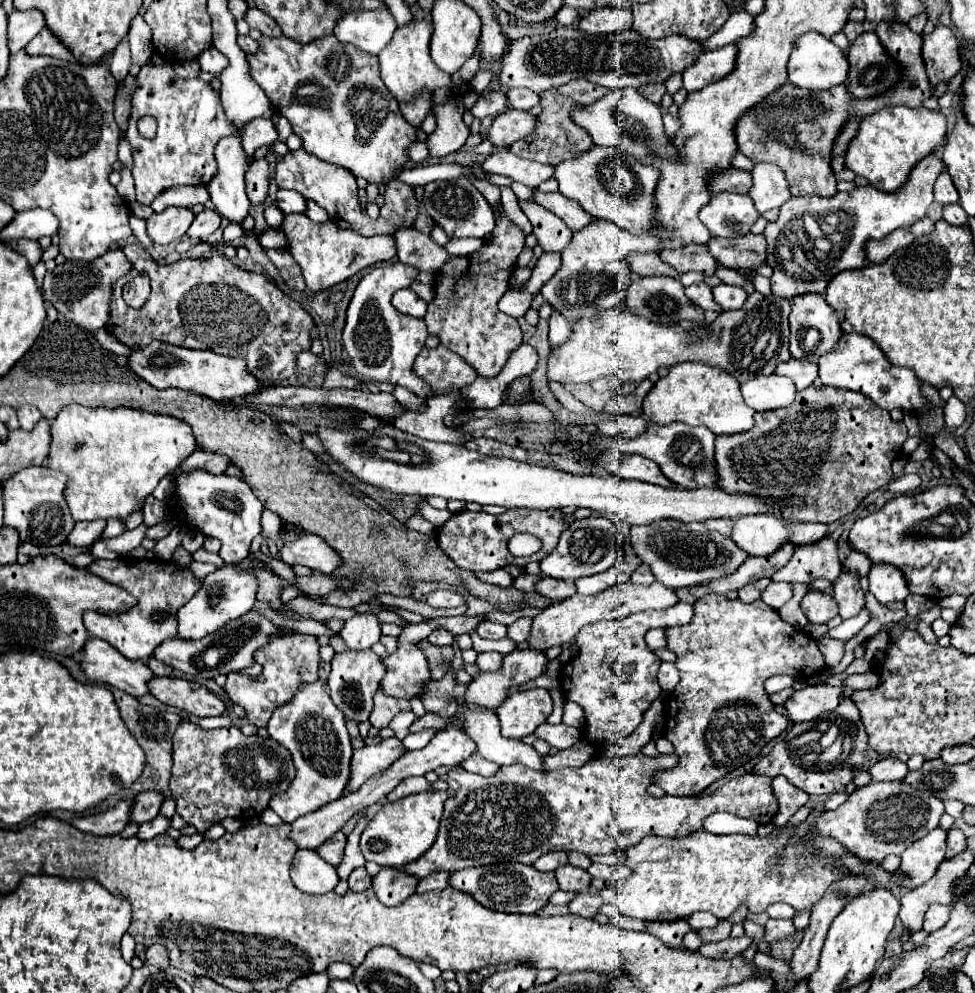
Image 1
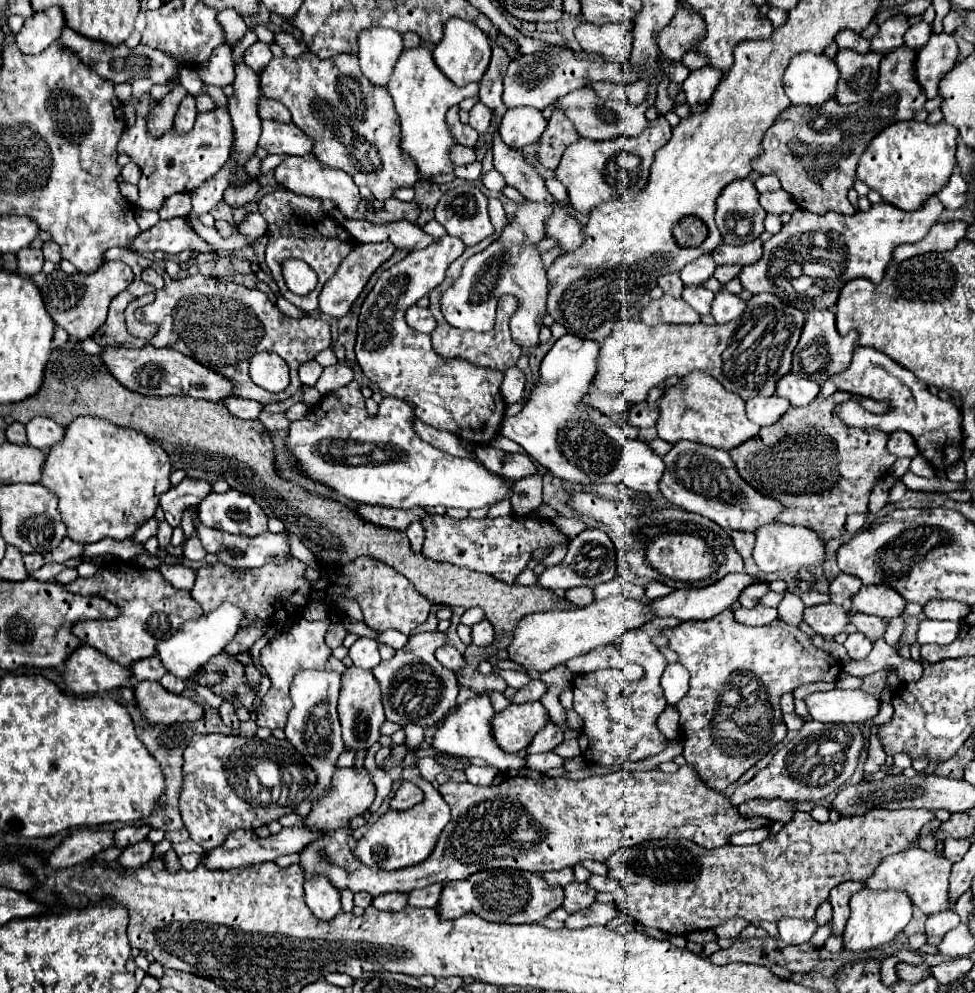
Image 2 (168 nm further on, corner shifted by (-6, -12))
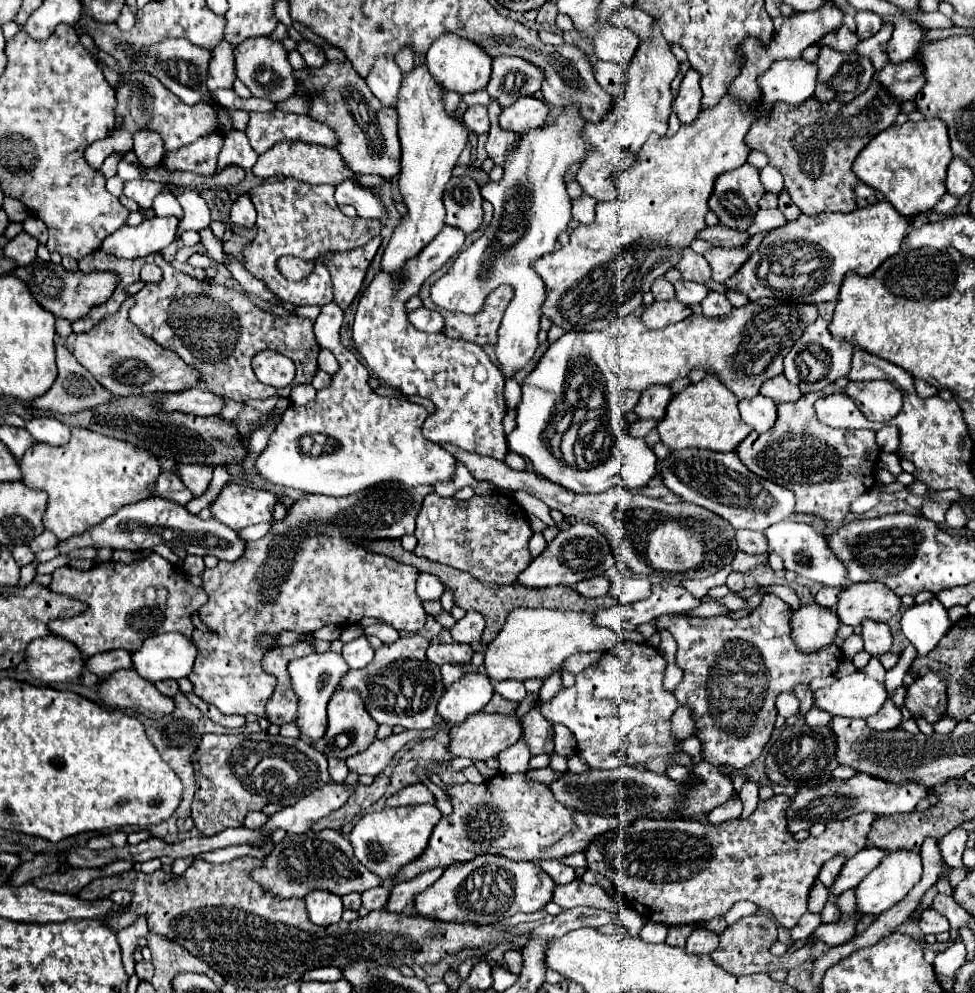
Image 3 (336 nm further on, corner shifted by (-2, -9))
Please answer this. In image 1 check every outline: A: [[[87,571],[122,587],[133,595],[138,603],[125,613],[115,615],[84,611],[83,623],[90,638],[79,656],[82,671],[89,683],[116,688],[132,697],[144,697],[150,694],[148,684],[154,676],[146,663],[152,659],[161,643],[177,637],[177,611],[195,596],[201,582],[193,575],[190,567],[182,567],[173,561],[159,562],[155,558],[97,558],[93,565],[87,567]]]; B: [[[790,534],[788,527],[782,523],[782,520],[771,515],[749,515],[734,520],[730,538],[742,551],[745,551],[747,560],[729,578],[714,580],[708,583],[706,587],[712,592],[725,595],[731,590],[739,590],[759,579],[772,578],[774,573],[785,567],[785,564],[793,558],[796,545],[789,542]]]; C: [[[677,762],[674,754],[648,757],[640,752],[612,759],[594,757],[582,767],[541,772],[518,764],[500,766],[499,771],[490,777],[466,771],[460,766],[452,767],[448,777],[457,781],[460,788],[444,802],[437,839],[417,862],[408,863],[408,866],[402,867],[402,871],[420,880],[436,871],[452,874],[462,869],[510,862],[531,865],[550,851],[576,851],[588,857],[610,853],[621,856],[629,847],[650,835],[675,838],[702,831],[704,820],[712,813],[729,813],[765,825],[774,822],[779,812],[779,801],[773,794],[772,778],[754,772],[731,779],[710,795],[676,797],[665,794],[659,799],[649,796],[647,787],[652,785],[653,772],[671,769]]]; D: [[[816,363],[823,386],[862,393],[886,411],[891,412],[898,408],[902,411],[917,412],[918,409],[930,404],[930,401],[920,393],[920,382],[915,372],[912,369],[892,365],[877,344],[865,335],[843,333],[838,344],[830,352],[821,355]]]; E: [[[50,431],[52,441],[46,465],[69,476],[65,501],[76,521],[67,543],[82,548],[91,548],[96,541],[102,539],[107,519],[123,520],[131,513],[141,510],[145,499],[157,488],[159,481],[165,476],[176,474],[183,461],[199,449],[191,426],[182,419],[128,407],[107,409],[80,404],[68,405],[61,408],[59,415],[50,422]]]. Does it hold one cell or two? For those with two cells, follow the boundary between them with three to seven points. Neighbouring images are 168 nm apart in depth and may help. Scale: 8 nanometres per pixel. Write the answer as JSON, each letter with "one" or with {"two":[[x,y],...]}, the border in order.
{"A":{"two":[[90,637],[97,637],[109,642],[126,658],[141,660],[145,663]]},"B":{"two":[[788,541],[770,554],[747,556]]},"C":"one","D":"one","E":{"two":[[105,520],[95,518],[92,521],[76,522]]}}

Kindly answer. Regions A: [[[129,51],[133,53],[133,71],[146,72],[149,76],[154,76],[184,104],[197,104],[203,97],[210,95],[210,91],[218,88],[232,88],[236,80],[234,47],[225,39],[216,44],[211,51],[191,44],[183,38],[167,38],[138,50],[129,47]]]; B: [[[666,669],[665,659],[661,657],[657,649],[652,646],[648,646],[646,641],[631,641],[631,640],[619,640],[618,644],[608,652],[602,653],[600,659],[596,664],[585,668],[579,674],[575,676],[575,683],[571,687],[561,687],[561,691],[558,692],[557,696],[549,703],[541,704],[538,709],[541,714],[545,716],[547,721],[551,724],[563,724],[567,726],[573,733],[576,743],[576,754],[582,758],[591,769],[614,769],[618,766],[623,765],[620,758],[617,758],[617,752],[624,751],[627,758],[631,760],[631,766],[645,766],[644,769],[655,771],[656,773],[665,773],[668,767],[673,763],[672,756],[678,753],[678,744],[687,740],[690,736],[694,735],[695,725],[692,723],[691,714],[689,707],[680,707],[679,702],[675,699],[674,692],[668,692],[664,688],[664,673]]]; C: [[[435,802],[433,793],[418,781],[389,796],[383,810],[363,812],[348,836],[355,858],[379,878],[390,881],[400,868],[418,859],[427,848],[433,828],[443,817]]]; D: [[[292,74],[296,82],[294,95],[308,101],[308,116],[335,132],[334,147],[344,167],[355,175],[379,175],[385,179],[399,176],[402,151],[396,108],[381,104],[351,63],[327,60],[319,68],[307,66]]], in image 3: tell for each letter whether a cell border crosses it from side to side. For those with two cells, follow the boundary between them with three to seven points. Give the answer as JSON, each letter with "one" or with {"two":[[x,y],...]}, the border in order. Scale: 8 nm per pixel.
{"A":{"two":[[210,51],[210,56],[207,59],[205,80],[205,85],[210,90]]},"B":{"two":[[679,706],[670,718],[670,732],[678,743]]},"C":{"two":[[434,803],[427,802],[386,807]]},"D":"one"}

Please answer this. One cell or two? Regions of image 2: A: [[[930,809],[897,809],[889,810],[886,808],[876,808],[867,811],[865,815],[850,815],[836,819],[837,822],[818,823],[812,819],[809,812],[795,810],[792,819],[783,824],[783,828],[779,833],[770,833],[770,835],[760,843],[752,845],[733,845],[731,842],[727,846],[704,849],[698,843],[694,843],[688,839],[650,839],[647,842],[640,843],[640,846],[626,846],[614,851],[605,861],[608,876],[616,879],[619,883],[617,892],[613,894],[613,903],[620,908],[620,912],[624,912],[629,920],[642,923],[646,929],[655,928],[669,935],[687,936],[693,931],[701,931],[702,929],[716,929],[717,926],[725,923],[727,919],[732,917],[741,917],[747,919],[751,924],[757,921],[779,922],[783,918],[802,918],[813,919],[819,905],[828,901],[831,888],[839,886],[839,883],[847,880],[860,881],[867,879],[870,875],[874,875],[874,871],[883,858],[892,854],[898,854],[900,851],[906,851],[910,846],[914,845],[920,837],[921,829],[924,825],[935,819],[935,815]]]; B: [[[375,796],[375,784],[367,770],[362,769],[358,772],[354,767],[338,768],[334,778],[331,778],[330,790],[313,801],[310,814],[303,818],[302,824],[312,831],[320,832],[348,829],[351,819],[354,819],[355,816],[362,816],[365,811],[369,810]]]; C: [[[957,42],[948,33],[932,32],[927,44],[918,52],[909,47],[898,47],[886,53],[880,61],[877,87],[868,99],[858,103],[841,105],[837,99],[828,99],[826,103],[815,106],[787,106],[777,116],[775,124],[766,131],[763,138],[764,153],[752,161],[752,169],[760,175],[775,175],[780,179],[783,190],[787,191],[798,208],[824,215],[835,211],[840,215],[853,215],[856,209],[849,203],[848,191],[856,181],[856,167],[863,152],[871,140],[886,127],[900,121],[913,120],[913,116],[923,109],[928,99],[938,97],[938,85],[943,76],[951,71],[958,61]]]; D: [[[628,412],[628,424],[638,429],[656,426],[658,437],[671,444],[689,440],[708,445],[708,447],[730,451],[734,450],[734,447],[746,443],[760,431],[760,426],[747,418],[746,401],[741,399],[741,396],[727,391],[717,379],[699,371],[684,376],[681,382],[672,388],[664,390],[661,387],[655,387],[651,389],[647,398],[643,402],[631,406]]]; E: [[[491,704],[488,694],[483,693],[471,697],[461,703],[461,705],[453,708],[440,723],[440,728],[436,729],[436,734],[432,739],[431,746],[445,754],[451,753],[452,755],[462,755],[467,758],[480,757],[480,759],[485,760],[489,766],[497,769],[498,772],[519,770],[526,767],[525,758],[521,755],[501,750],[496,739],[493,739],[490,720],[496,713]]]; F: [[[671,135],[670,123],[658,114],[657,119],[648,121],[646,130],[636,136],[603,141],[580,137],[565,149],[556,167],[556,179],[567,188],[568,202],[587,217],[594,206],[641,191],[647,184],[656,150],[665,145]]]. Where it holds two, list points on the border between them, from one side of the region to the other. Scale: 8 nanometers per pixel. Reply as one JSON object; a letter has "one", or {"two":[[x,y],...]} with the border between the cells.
{"A":"one","B":"one","C":{"two":[[916,52],[913,70],[914,79],[927,99]]},"D":{"two":[[664,390],[657,402],[659,414],[656,425]]},"E":"one","F":"one"}

